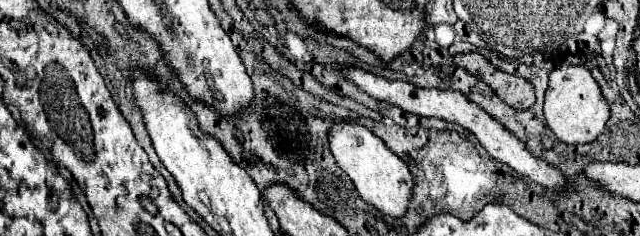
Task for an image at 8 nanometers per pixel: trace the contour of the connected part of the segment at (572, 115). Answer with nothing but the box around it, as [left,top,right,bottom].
[544,65,610,145]

